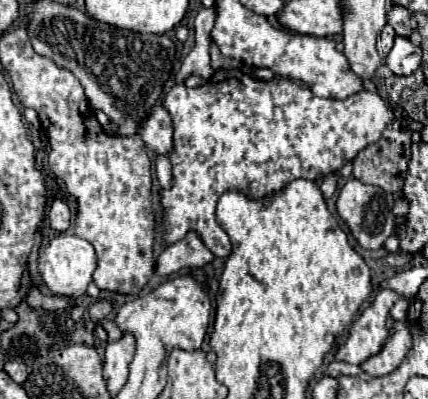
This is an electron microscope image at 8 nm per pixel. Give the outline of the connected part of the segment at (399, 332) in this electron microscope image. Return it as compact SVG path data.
M403 321L393 323L393 333L389 335L387 343L381 347L377 355L371 355L361 363L361 369L369 375L381 377L391 373L393 369L399 367L407 351L411 349L411 333Z

